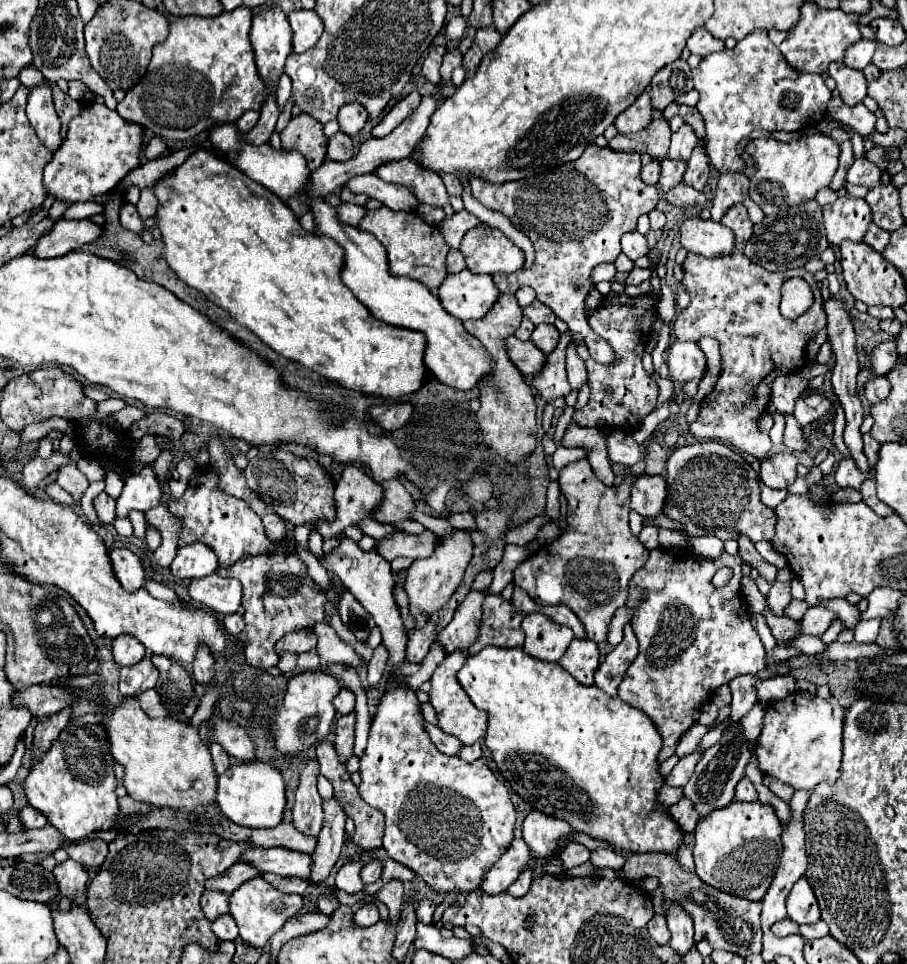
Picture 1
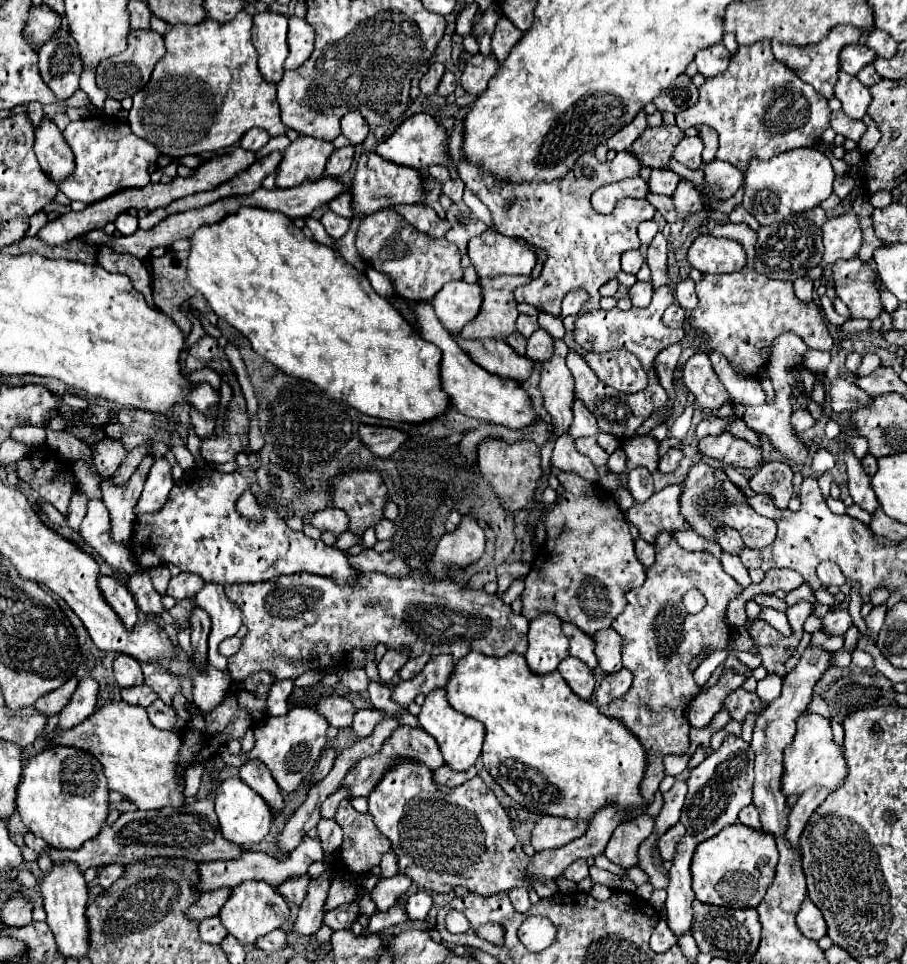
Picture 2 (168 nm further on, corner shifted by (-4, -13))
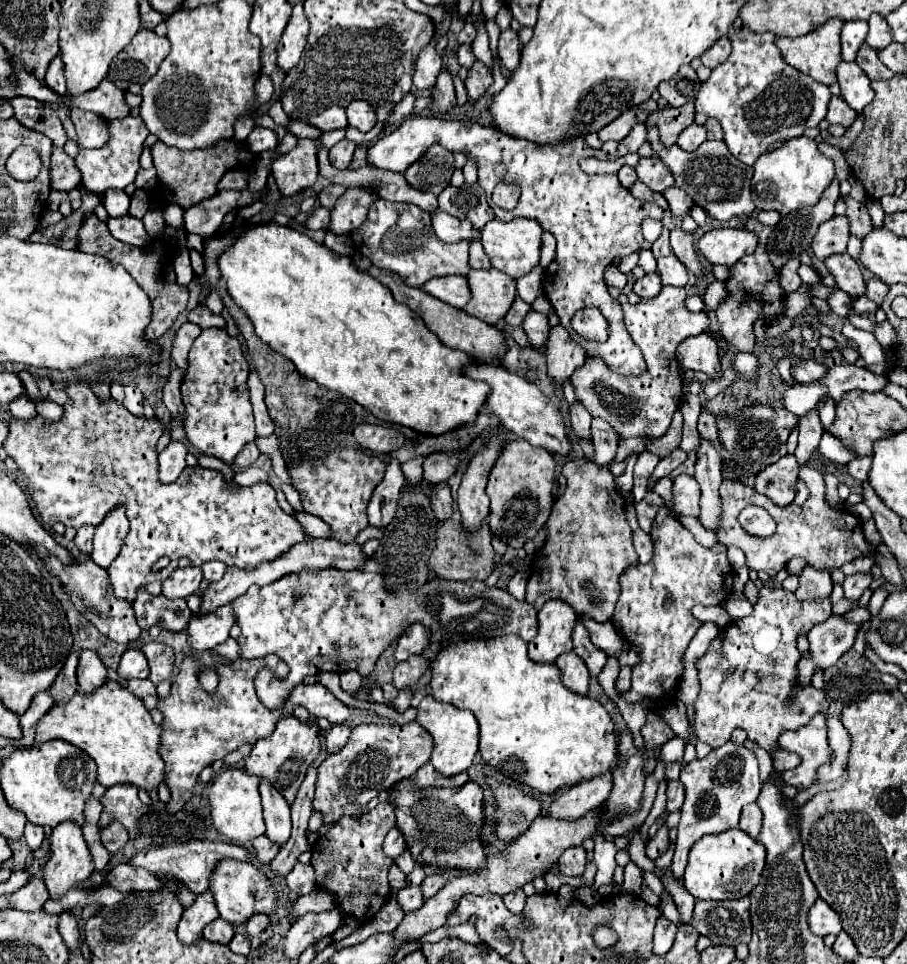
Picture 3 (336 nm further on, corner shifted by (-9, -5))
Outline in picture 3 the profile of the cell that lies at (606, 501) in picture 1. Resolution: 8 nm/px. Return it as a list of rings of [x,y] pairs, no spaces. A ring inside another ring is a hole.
[[[572,459],[564,463],[562,475],[566,477],[568,483],[564,493],[554,501],[550,519],[546,523],[548,539],[542,551],[534,559],[528,587],[526,587],[526,601],[536,609],[540,609],[550,599],[562,599],[568,605],[572,605],[574,611],[584,613],[598,623],[604,623],[612,619],[612,613],[620,595],[618,577],[628,565],[636,563],[636,551],[632,547],[632,529],[624,517],[626,503],[624,503],[624,497],[616,491],[614,475],[610,473],[608,467],[594,465],[586,459]]]

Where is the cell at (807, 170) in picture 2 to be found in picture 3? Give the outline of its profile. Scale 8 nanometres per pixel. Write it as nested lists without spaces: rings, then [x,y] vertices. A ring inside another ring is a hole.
[[[808,137],[790,139],[784,147],[764,153],[754,163],[754,177],[752,177],[752,201],[758,211],[778,211],[788,215],[802,207],[810,207],[818,203],[826,185],[834,179],[834,163],[832,159],[824,157],[816,143]]]

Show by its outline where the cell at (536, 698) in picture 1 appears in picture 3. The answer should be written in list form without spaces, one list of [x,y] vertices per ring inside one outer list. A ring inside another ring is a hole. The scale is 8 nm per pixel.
[[[518,635],[450,643],[438,651],[436,659],[430,663],[430,669],[432,697],[458,709],[468,709],[476,715],[480,727],[478,751],[482,759],[510,779],[540,793],[554,793],[562,787],[572,787],[582,779],[592,779],[616,767],[618,741],[606,709],[596,699],[568,691],[560,681],[560,669],[556,665],[534,663],[528,657],[528,643],[518,639]]]

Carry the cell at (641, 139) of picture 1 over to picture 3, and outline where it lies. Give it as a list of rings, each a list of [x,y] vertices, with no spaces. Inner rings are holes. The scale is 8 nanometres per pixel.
[[[694,101],[682,105],[682,107],[666,107],[666,109],[658,109],[654,113],[648,115],[650,125],[656,125],[660,129],[660,141],[670,147],[676,143],[678,135],[682,133],[682,129],[686,129],[688,125],[694,123]]]

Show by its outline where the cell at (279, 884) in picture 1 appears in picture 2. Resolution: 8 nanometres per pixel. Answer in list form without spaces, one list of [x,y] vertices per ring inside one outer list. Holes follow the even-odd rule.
[[[297,877],[297,879],[287,879],[285,883],[281,883],[281,887],[277,887],[277,893],[283,895],[289,903],[299,905],[305,899],[305,891],[307,891],[307,883],[309,877]]]

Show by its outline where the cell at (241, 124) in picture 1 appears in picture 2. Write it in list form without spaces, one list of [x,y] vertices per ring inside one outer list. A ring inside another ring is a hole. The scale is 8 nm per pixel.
[[[253,127],[253,129],[249,129],[249,131],[241,137],[241,141],[239,141],[239,143],[241,143],[241,147],[243,147],[243,149],[259,151],[267,141],[269,141],[267,131],[265,131],[265,129],[259,129],[259,127],[257,127],[257,129]]]

